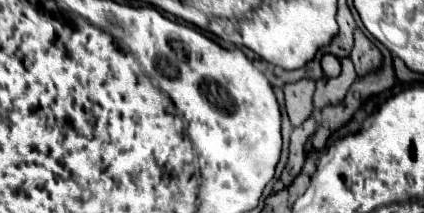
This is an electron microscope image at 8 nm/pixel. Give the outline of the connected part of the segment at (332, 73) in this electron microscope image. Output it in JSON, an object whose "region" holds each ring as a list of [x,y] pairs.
{"region":[[[325,54],[321,58],[321,68],[323,68],[323,76],[325,78],[335,78],[341,72],[341,62],[333,54]]]}

